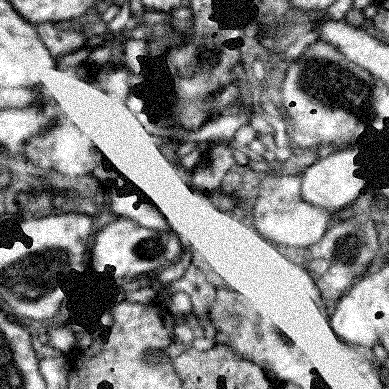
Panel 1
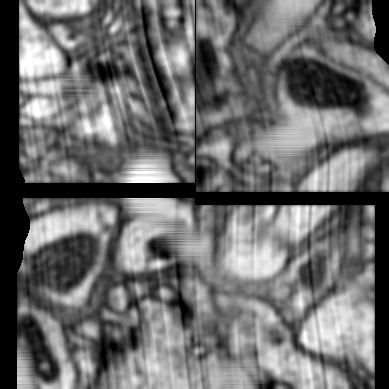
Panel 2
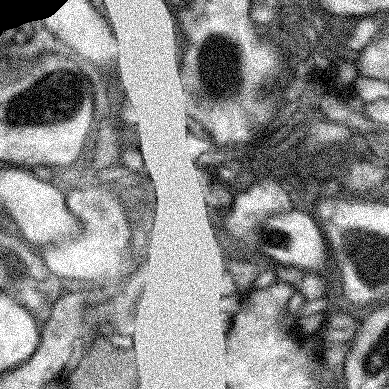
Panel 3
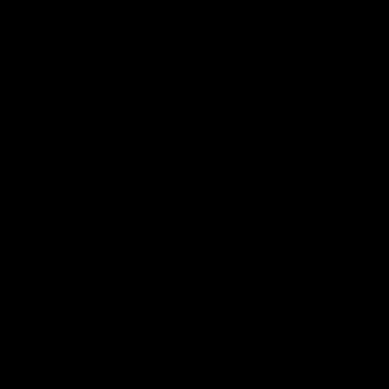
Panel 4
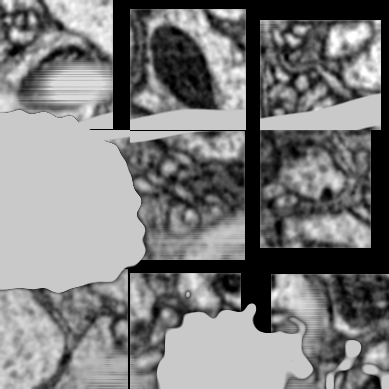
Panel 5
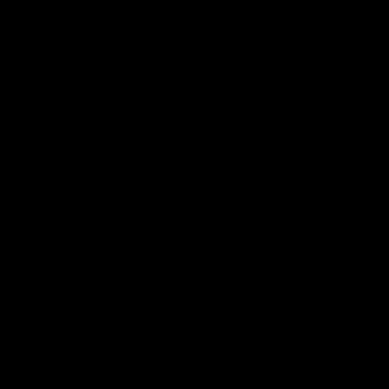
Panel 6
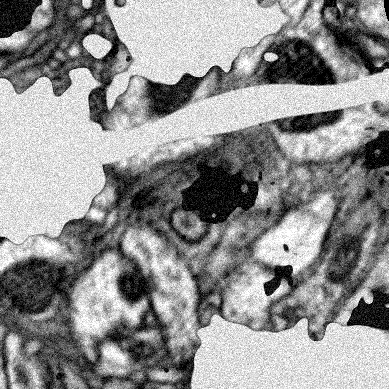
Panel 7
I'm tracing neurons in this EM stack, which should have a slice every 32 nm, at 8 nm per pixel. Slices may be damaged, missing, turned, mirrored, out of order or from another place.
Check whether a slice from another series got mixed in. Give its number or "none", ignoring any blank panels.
none

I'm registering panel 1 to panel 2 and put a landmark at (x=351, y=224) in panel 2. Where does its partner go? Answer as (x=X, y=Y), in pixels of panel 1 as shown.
(x=380, y=200)

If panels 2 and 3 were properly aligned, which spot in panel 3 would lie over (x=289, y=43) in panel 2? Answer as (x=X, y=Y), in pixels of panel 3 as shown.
(x=73, y=54)

